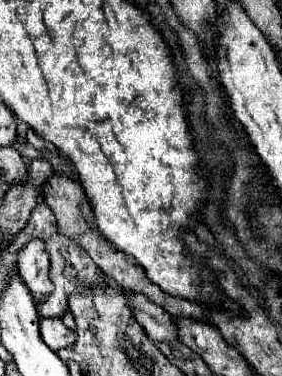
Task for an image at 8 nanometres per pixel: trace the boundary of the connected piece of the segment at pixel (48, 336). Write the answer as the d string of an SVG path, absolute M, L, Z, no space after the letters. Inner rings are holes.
M49 317L49 319L41 319L41 337L47 343L49 349L59 351L63 347L69 347L75 341L75 335L63 325L63 321L59 317Z

